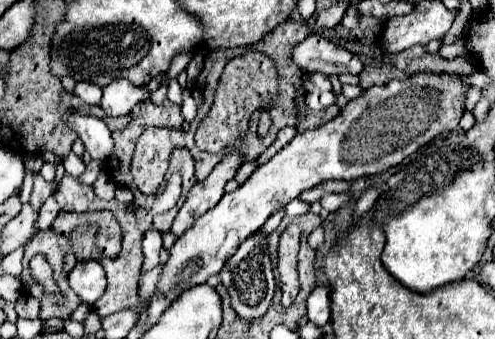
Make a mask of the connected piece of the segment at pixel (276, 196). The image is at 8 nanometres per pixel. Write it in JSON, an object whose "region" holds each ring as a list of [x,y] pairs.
{"region":[[[414,73],[404,81],[390,81],[388,85],[372,87],[362,97],[350,101],[336,119],[330,123],[324,123],[322,127],[314,131],[298,133],[284,149],[280,149],[268,163],[260,165],[244,185],[240,185],[236,191],[226,193],[222,201],[212,207],[204,217],[196,219],[196,223],[176,239],[176,243],[170,249],[170,259],[164,265],[164,271],[160,275],[160,287],[156,287],[156,295],[164,295],[170,301],[176,301],[182,291],[206,283],[210,275],[216,275],[224,263],[236,253],[240,243],[256,233],[266,219],[284,209],[292,199],[296,199],[304,189],[316,187],[322,181],[328,179],[358,179],[364,175],[376,175],[382,173],[404,159],[408,159],[412,153],[416,153],[420,147],[424,147],[428,141],[438,137],[444,131],[452,131],[458,127],[458,121],[464,113],[464,97],[468,87],[462,85],[460,77],[456,75],[434,75],[434,73]]]}

